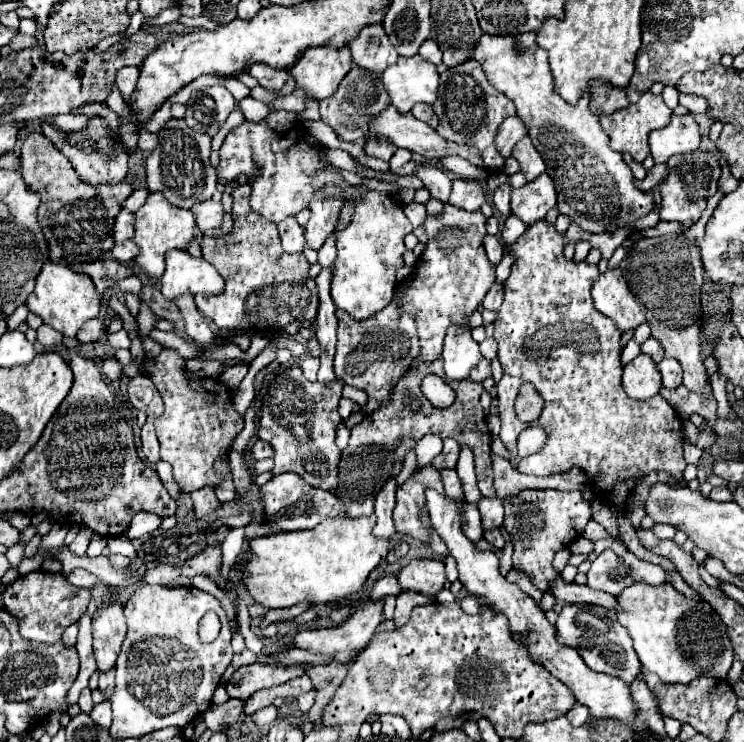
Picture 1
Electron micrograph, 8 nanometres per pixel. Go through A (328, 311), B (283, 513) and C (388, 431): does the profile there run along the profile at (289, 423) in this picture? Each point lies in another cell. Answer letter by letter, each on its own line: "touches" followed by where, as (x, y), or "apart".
A: touches (324, 384)
B: touches (306, 481)
C: touches (338, 472)

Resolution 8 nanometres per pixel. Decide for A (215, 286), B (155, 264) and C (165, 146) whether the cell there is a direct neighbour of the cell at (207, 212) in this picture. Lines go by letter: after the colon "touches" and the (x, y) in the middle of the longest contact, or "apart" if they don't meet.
A: apart
B: touches (194, 219)
C: touches (200, 200)

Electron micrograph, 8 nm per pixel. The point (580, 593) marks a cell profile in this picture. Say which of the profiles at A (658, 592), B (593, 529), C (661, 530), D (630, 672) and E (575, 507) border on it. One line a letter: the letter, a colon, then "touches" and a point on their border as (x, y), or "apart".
A: touches (617, 603)
B: apart
C: apart
D: touches (592, 604)
E: touches (552, 583)

